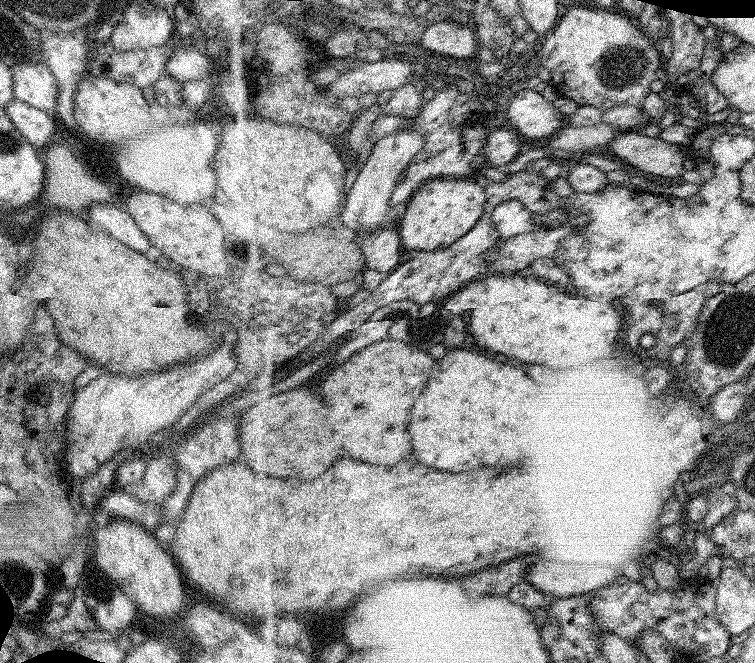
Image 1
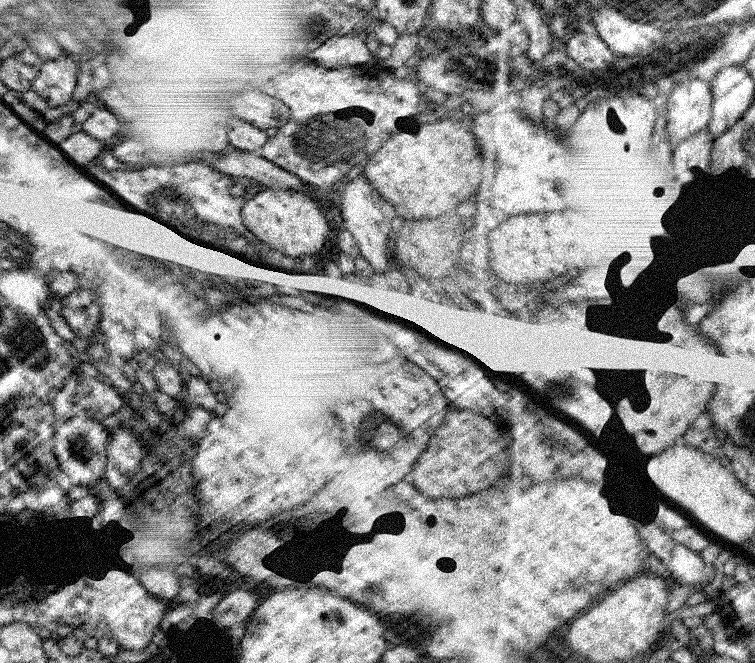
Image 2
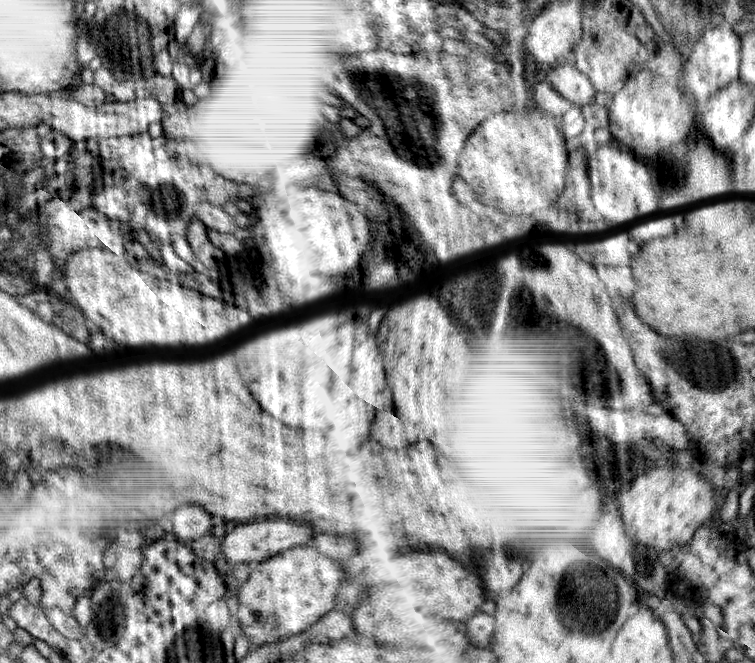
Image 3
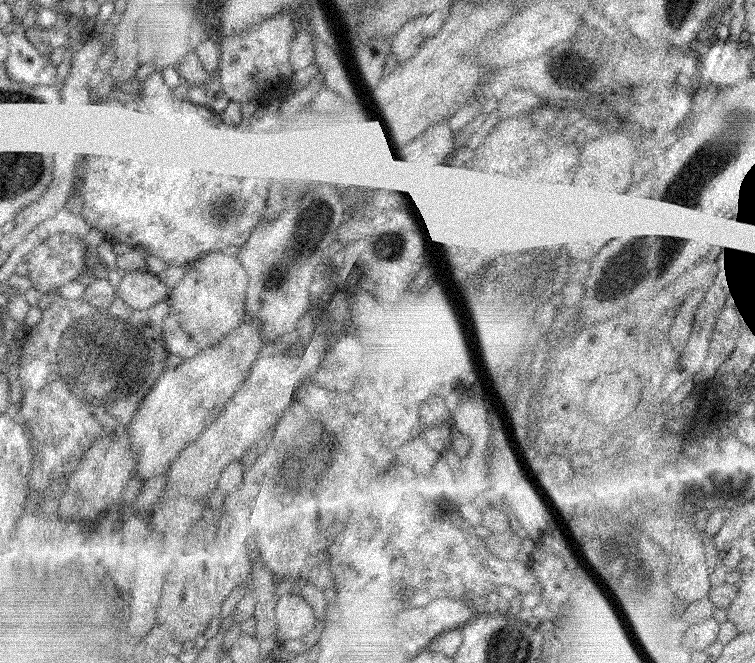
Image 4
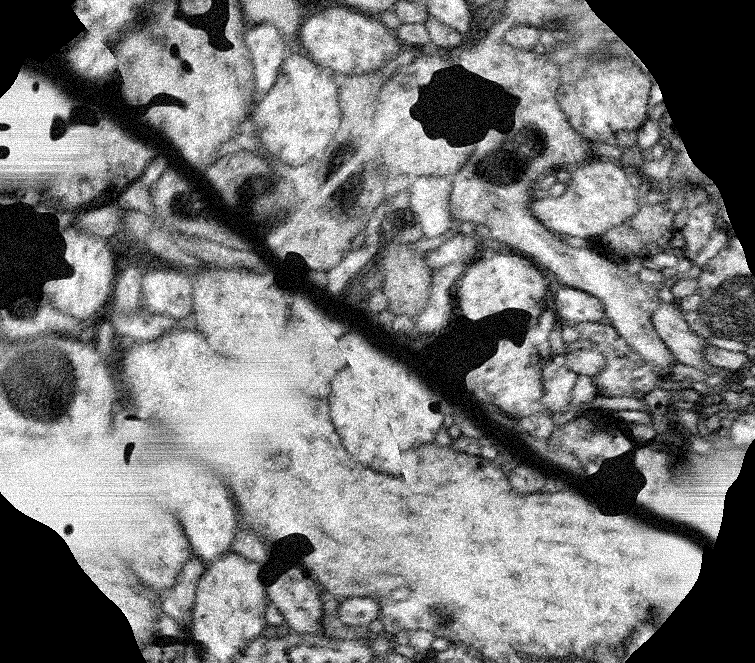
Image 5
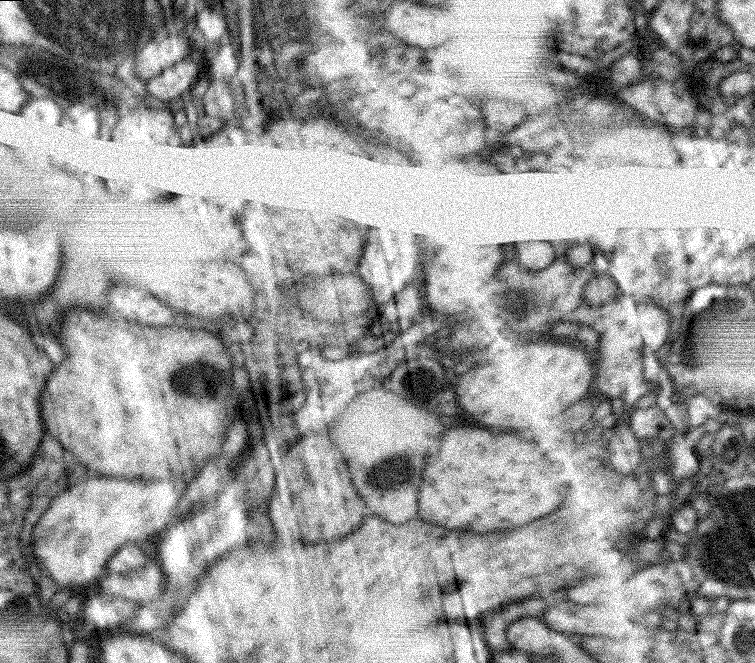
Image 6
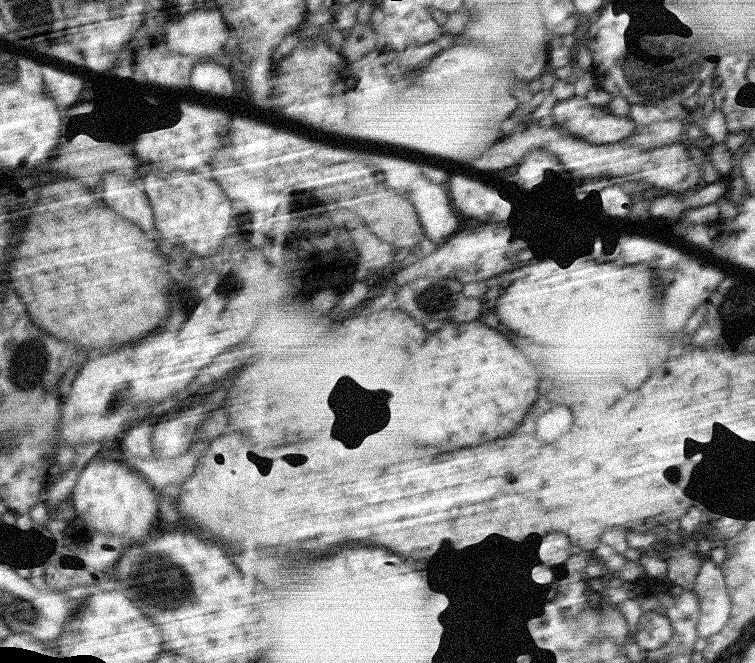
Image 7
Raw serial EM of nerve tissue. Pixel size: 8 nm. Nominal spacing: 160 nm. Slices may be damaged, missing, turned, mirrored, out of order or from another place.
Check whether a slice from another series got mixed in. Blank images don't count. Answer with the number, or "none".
4

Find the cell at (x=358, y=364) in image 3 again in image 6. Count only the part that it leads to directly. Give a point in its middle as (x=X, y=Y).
(x=484, y=482)

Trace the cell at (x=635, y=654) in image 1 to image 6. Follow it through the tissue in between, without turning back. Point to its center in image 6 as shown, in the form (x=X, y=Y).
(x=530, y=635)

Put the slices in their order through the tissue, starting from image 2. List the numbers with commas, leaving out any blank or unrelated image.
2, 6, 1, 7, 5, 3

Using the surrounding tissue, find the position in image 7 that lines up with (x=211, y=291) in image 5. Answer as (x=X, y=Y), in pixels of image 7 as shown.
(x=227, y=400)

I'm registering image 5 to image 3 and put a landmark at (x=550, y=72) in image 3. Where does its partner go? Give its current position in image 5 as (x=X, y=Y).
(x=468, y=13)

